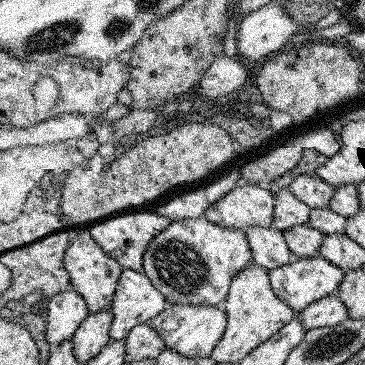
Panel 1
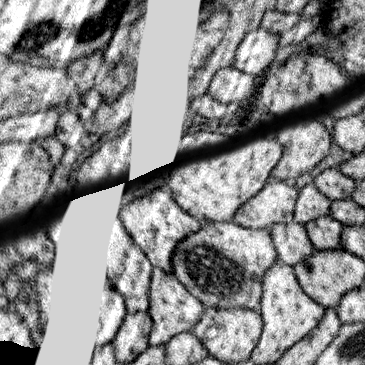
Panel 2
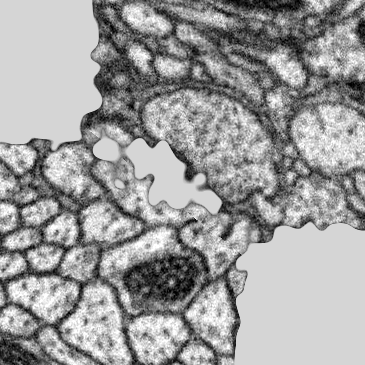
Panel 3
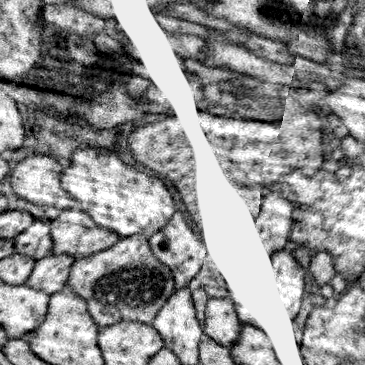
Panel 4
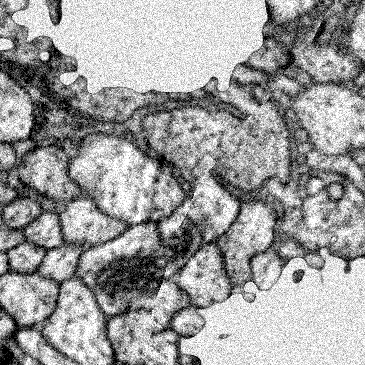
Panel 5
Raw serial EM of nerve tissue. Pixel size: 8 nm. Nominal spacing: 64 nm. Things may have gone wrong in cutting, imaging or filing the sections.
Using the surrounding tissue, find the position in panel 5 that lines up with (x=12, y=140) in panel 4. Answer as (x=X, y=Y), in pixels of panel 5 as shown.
(x=22, y=133)

